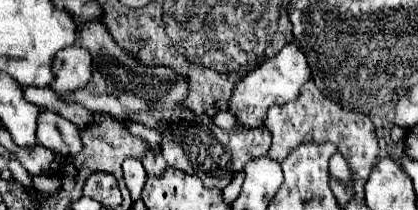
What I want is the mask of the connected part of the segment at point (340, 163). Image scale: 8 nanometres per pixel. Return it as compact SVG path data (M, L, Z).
M335 153L331 157L331 161L329 161L329 173L335 179L339 179L339 181L349 181L349 177L351 177L351 169L349 169L347 161L339 153Z

